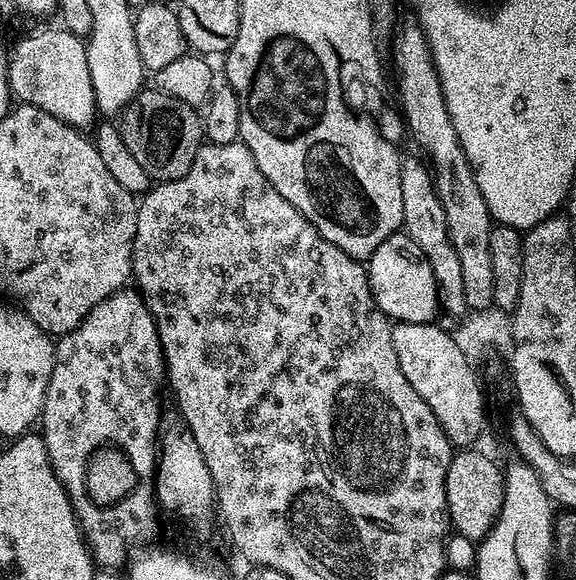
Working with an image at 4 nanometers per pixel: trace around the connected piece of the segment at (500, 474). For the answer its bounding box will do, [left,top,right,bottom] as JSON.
[445,449,505,543]

